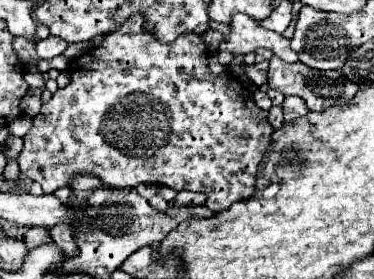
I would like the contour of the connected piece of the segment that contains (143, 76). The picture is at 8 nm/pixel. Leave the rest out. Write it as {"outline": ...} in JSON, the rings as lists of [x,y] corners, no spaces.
{"outline":[[[130,16],[116,32],[106,34],[100,46],[88,50],[86,54],[82,54],[70,62],[70,84],[66,88],[58,88],[52,94],[52,98],[46,104],[42,104],[40,114],[34,118],[32,128],[24,136],[24,150],[18,156],[20,172],[24,176],[36,180],[38,184],[42,184],[44,194],[52,194],[60,186],[68,186],[72,176],[76,176],[76,174],[98,176],[104,184],[108,184],[112,188],[136,188],[142,182],[142,184],[154,184],[154,186],[168,186],[176,192],[180,192],[180,190],[204,192],[208,196],[208,208],[214,214],[228,210],[230,204],[234,204],[238,200],[250,198],[254,184],[256,184],[258,164],[262,162],[262,154],[266,152],[266,148],[270,144],[270,134],[274,130],[266,122],[266,112],[254,104],[252,92],[248,88],[244,88],[236,76],[232,76],[230,72],[222,72],[220,76],[214,76],[210,72],[206,54],[208,54],[208,48],[202,42],[202,36],[184,34],[184,36],[178,36],[172,44],[164,44],[164,42],[156,40],[144,28],[144,16]]]}

